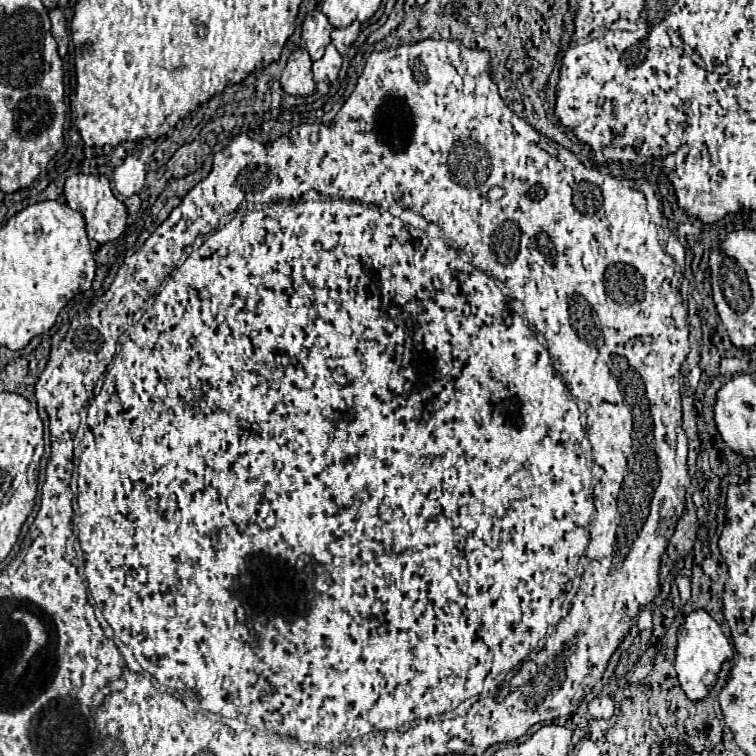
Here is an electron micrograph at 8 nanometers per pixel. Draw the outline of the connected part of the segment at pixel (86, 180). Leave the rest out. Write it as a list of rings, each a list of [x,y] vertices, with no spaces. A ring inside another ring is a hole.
[[[73,175],[65,181],[63,195],[65,195],[69,207],[83,213],[85,231],[87,231],[89,239],[103,245],[103,243],[115,241],[125,231],[127,207],[121,201],[117,201],[117,197],[111,193],[109,179],[105,175]]]

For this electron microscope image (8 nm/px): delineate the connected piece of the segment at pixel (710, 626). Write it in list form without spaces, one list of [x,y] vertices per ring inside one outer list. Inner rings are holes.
[[[695,611],[687,615],[683,629],[679,629],[677,635],[677,657],[675,657],[675,671],[677,679],[681,683],[681,689],[691,701],[701,701],[709,695],[713,685],[717,683],[717,673],[721,671],[723,663],[733,657],[733,649],[723,635],[721,627],[715,623],[715,619],[705,611]]]

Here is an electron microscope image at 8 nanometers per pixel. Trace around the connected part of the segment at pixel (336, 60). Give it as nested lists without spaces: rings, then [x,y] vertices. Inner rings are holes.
[[[329,45],[325,49],[325,55],[313,63],[313,77],[315,81],[323,81],[329,85],[337,79],[339,69],[341,69],[341,55],[333,45]]]

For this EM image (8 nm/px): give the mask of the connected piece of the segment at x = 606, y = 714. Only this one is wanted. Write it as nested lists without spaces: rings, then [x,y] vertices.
[[[599,695],[593,701],[589,701],[589,713],[593,715],[593,719],[611,719],[613,709],[615,709],[615,701],[607,695]]]

